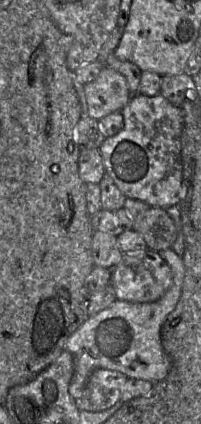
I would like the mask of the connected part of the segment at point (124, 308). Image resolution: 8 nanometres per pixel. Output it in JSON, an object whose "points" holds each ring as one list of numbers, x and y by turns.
{"points":[[172,247,159,253,171,268,173,275,172,286,159,300,136,303,117,299,109,307,94,316,89,316,68,338,66,350,74,359,69,393,75,400,83,396,88,379,95,369,114,370,128,378,144,379,152,383,163,380,169,373,171,360,162,346,161,329,180,298,185,265,183,256,180,257]]}

